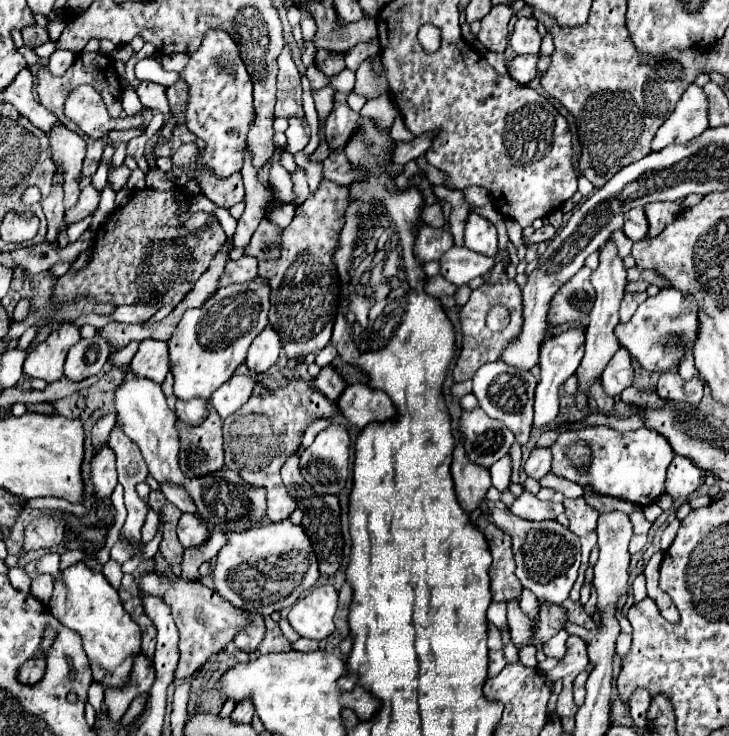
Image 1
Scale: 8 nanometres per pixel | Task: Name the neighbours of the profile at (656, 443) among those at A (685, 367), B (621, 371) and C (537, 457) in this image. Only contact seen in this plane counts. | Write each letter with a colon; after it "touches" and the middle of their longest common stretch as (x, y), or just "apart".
A: apart
B: apart
C: touches (551, 458)

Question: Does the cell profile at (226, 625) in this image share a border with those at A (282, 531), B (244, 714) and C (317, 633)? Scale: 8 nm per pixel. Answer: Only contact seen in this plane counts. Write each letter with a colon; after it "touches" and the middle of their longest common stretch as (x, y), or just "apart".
A: touches (229, 602)
B: apart
C: apart

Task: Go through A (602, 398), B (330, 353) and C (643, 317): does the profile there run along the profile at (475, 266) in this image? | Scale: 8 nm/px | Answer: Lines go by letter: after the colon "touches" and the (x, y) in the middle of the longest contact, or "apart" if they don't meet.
A: apart
B: apart
C: apart

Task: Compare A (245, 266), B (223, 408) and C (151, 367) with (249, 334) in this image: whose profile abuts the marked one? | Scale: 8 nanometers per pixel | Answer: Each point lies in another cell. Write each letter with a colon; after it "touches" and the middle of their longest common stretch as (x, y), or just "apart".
A: touches (237, 283)
B: touches (221, 385)
C: touches (168, 356)

